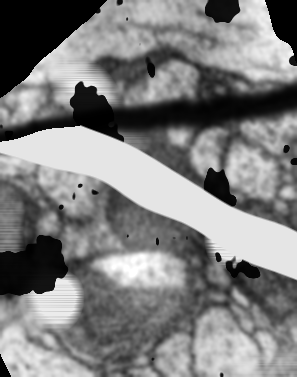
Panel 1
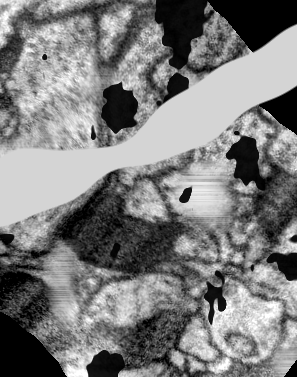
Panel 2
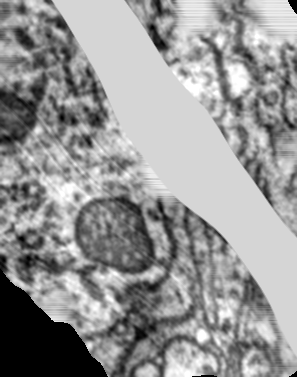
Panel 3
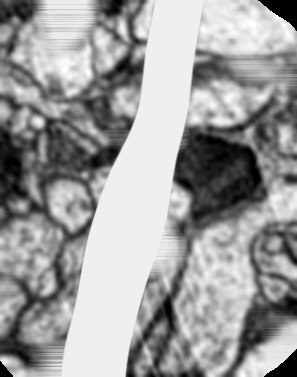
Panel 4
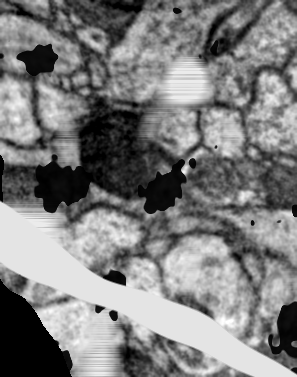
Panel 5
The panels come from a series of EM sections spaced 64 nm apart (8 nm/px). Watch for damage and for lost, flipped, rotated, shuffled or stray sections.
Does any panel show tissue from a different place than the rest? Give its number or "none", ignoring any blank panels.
3

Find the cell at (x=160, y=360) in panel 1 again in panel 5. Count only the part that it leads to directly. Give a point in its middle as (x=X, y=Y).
(x=138, y=280)

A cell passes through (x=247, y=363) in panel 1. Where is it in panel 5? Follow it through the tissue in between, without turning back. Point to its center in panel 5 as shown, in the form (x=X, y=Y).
(x=212, y=307)

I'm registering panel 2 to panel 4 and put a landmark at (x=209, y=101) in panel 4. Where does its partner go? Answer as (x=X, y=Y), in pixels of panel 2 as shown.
(x=132, y=310)

